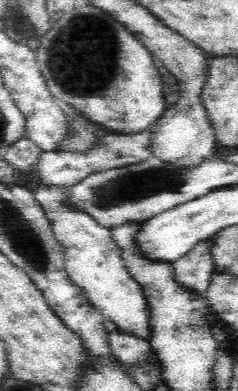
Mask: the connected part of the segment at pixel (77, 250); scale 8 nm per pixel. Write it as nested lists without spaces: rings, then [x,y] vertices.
[[[43,189],[36,191],[36,198],[50,219],[54,234],[66,252],[65,270],[69,278],[82,289],[95,311],[111,321],[122,333],[135,335],[144,341],[152,339],[152,312],[144,288],[132,277],[124,262],[123,251],[116,243],[113,233],[96,226],[91,217],[77,213],[61,205],[66,189]]]

